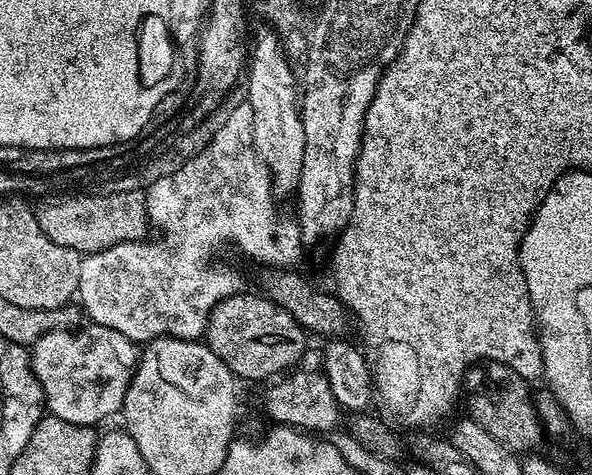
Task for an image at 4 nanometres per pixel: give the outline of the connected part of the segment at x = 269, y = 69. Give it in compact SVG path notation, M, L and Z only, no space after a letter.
M269 25L254 28L255 47L247 67L245 97L252 109L253 147L257 156L265 162L269 170L274 190L294 194L301 180L303 153L306 138L303 136L303 125L299 106L299 93L295 89L294 66L286 55L282 38Z

